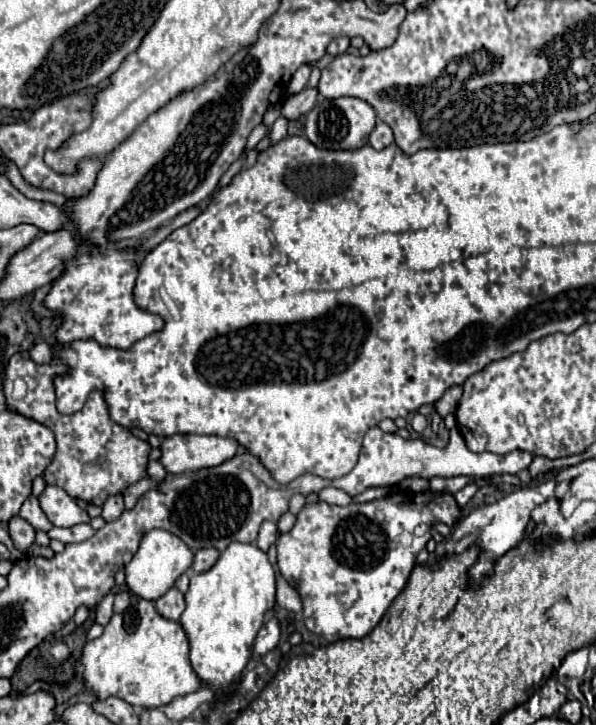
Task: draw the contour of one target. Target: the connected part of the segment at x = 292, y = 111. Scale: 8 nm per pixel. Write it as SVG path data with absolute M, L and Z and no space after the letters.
M305 87L301 93L289 97L285 103L283 103L283 115L287 119L297 119L301 117L303 113L309 113L317 101L317 87Z

